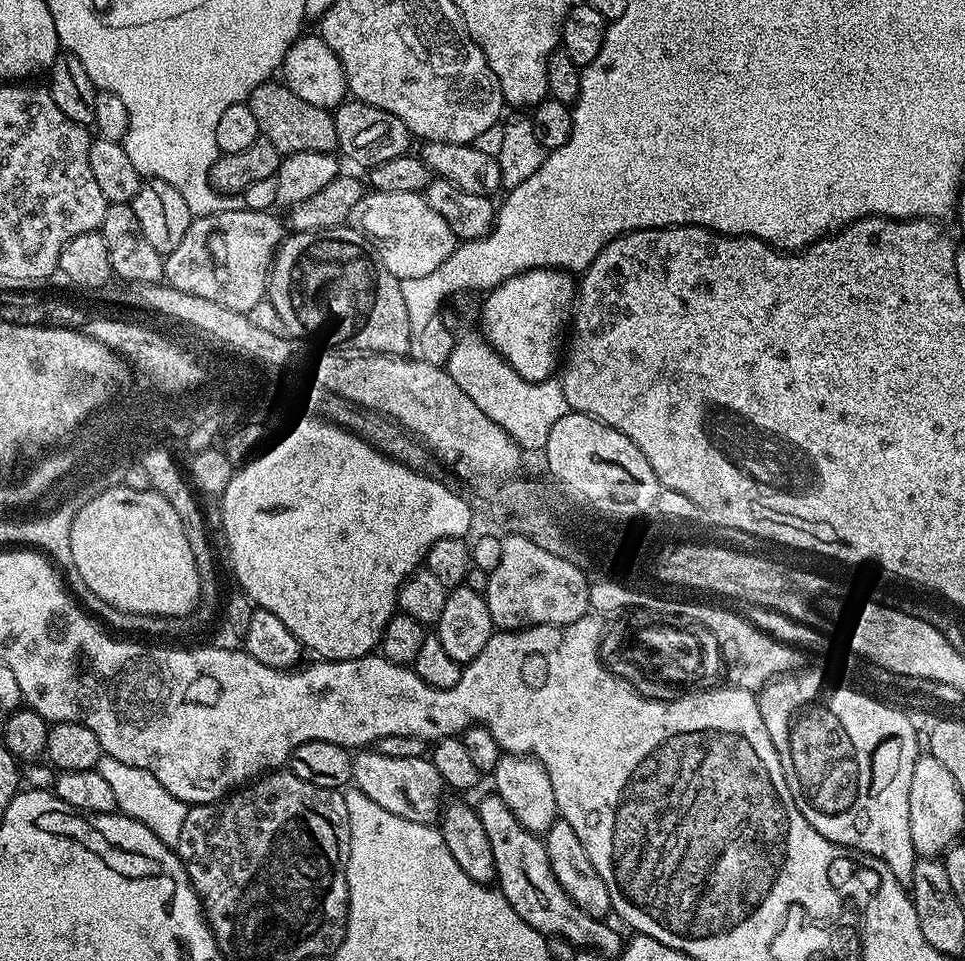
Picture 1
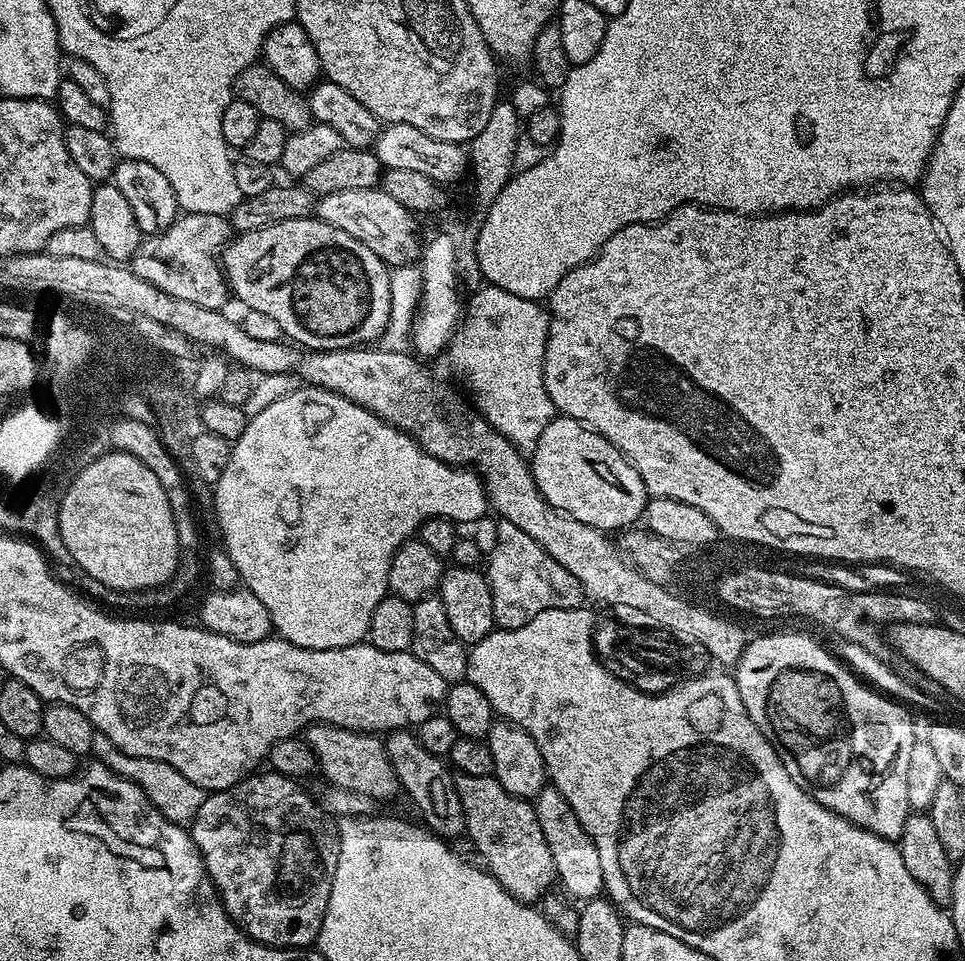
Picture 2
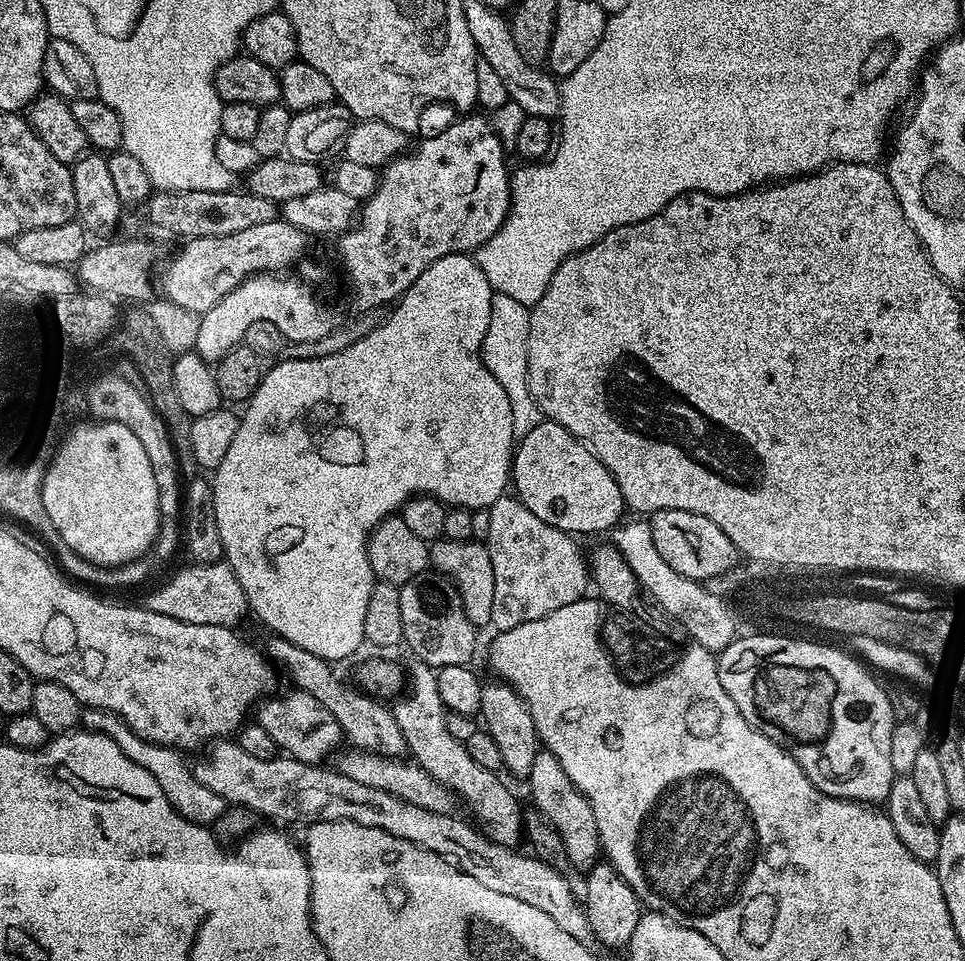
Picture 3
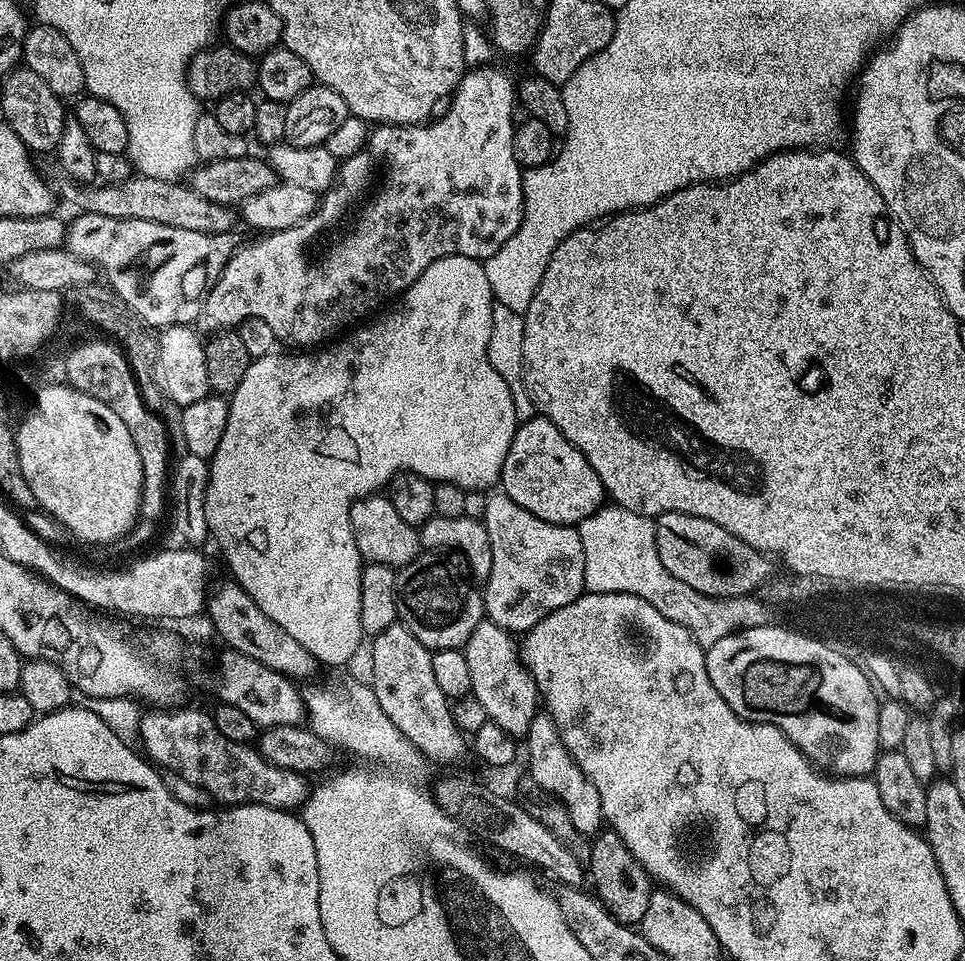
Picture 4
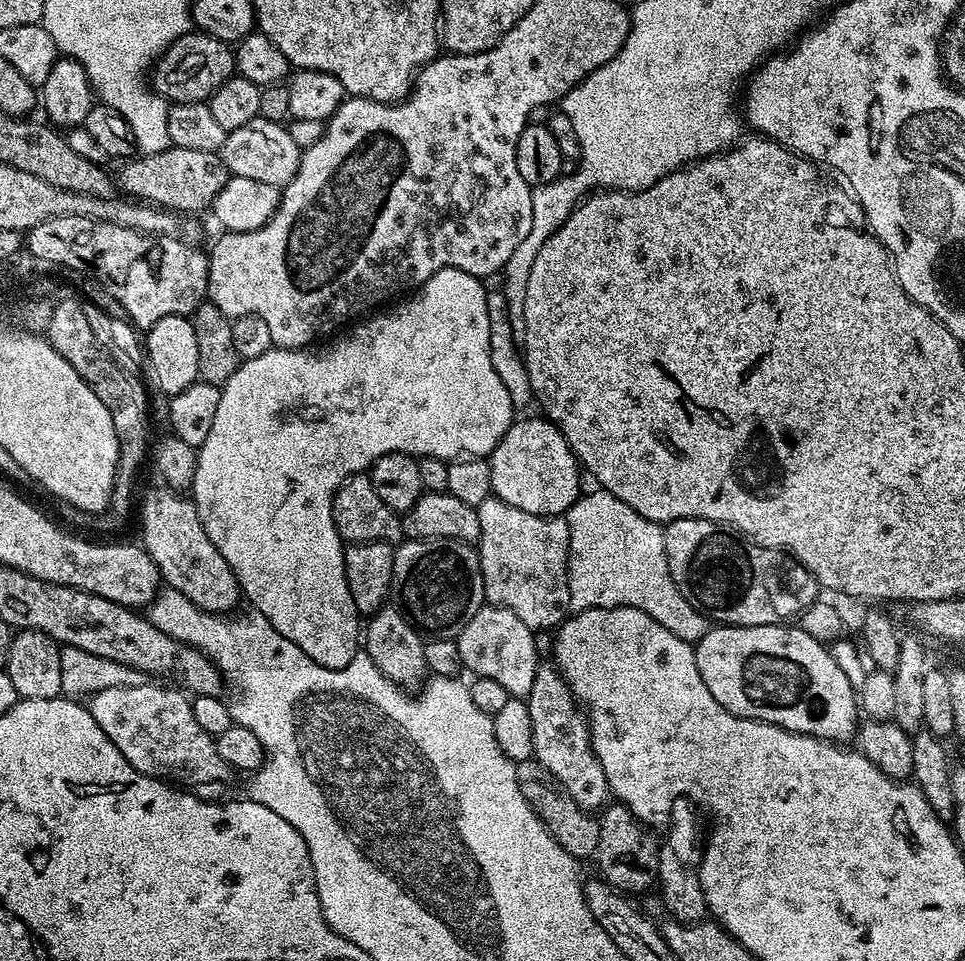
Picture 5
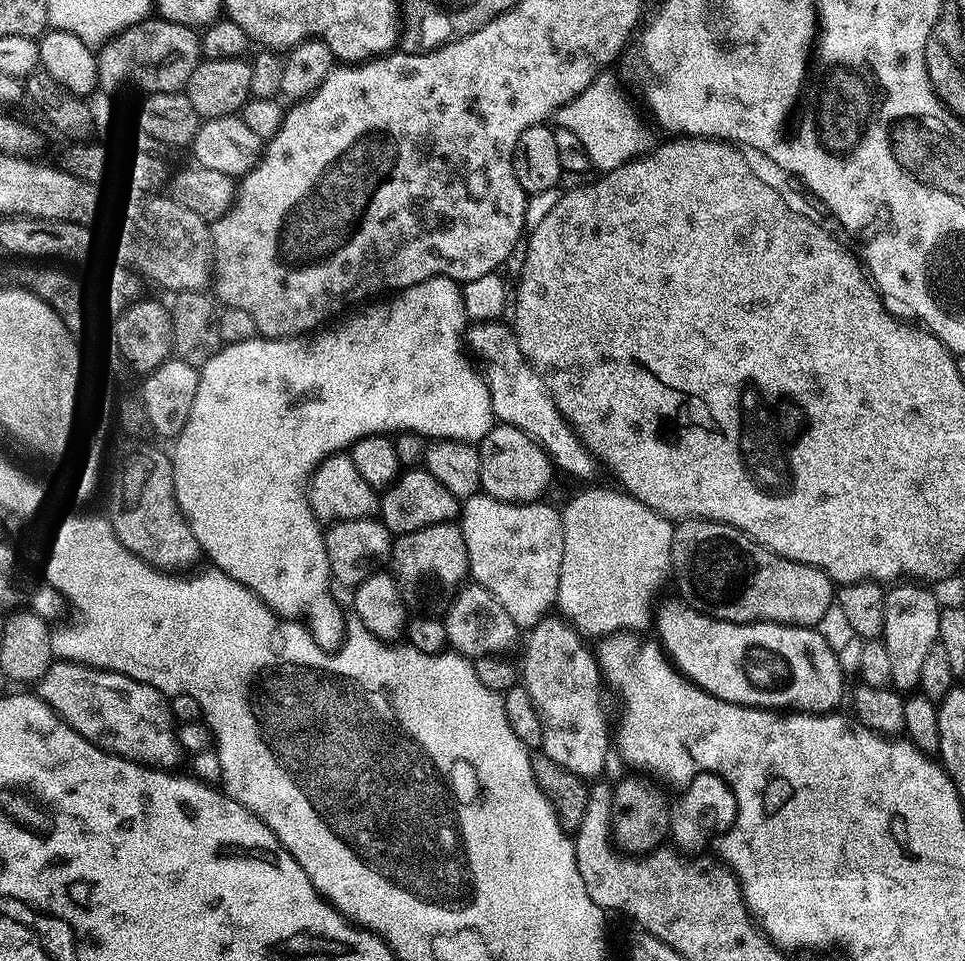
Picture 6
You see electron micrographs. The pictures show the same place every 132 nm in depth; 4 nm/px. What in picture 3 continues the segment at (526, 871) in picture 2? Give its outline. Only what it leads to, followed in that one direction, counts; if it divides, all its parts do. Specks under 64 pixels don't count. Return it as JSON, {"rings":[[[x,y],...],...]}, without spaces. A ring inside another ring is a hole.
{"rings":[[[412,662],[412,665],[407,665],[406,676],[406,691],[391,705],[391,709],[408,743],[407,755],[418,766],[422,766],[426,774],[438,778],[438,782],[442,782],[442,786],[446,786],[453,797],[460,799],[461,796],[472,811],[471,819],[494,842],[505,844],[507,848],[516,848],[520,838],[522,840],[525,824],[522,807],[516,801],[515,794],[499,780],[501,777],[497,773],[478,766],[478,762],[470,758],[470,750],[466,750],[464,741],[450,734],[434,669],[429,664]]]}

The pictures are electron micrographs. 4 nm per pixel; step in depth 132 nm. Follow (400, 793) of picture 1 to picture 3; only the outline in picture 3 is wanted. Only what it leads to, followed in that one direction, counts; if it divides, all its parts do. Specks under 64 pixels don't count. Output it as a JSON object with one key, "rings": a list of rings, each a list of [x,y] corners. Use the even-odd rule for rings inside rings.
{"rings":[[[299,690],[291,691],[284,693],[281,691],[279,694],[261,699],[254,708],[255,723],[260,724],[262,730],[270,734],[270,738],[274,738],[277,749],[281,753],[287,754],[293,760],[323,765],[327,761],[324,759],[328,755],[331,757],[341,747],[339,744],[340,740],[342,744],[342,733],[338,722],[334,714],[330,714],[330,710],[318,704],[310,694]]]}

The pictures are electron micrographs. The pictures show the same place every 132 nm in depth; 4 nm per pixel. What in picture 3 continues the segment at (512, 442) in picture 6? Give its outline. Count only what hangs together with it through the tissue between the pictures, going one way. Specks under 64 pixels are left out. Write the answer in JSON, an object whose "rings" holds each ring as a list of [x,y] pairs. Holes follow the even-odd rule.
{"rings":[[[547,418],[541,419],[540,424],[530,430],[530,434],[519,437],[514,448],[510,480],[515,495],[526,506],[526,510],[530,510],[530,514],[538,514],[542,522],[569,534],[615,529],[621,523],[620,515],[626,512],[622,490],[618,490],[618,482],[614,482],[610,470],[606,470],[606,466],[588,449],[588,445]]]}

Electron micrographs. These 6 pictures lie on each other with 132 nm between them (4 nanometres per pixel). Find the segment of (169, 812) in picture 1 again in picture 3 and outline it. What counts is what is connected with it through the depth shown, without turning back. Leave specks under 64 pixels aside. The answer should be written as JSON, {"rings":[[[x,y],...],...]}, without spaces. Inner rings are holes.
{"rings":[[[84,708],[80,714],[80,724],[89,732],[101,732],[106,734],[106,738],[111,740],[122,749],[122,754],[130,758],[130,762],[142,766],[149,774],[154,774],[154,782],[162,786],[162,794],[174,806],[174,810],[185,820],[192,820],[196,824],[212,826],[217,823],[222,812],[222,804],[219,799],[213,797],[212,792],[198,778],[194,778],[191,767],[180,758],[181,753],[174,748],[167,748],[165,744],[150,744],[147,740],[138,738],[122,718],[118,718],[114,713],[107,712],[101,708]]]}

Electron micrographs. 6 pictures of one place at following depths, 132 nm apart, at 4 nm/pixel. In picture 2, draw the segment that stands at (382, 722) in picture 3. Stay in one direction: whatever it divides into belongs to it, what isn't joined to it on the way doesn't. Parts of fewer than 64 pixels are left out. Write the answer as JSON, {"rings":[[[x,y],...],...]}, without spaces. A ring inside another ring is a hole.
{"rings":[[[408,730],[387,733],[384,749],[394,766],[394,774],[399,787],[416,803],[421,816],[419,819],[423,821],[428,831],[441,838],[463,837],[465,835],[464,811],[462,798],[458,798],[453,769],[439,757],[430,754],[430,750],[421,746],[420,740]]]}

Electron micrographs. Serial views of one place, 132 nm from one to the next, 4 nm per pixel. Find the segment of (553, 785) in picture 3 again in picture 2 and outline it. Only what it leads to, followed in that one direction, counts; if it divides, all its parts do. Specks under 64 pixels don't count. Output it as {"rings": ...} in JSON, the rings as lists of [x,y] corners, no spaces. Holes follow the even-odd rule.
{"rings":[[[545,786],[534,797],[534,807],[538,826],[542,826],[542,835],[546,837],[546,846],[550,846],[550,858],[554,858],[559,887],[576,902],[597,899],[604,892],[602,861],[598,859],[598,850],[590,834],[586,834],[582,822],[578,822],[574,810],[570,810],[570,802],[566,802],[556,788]]]}

